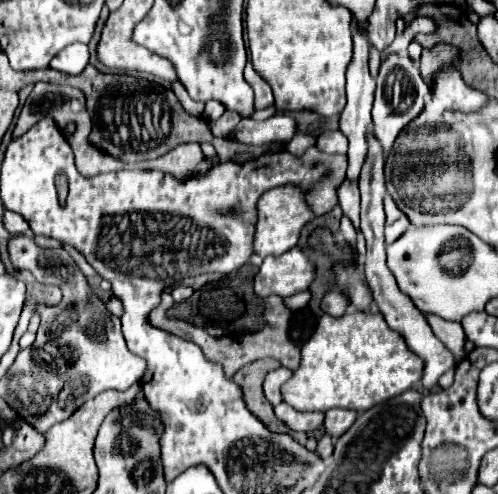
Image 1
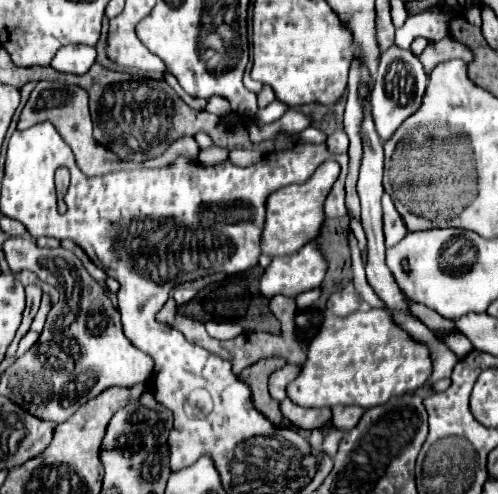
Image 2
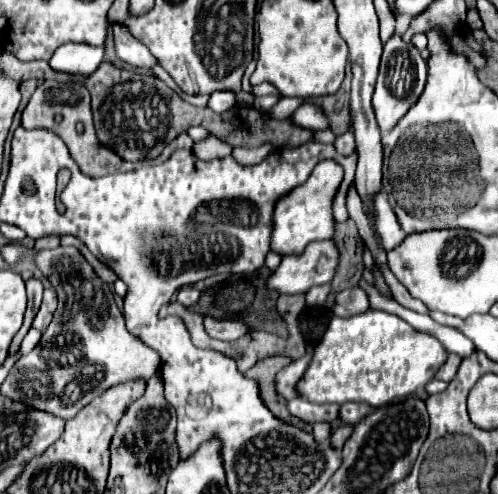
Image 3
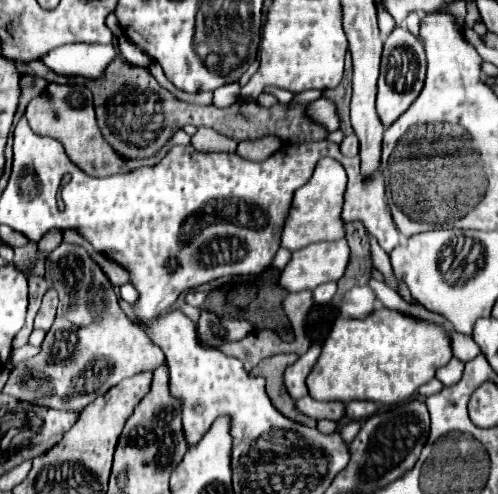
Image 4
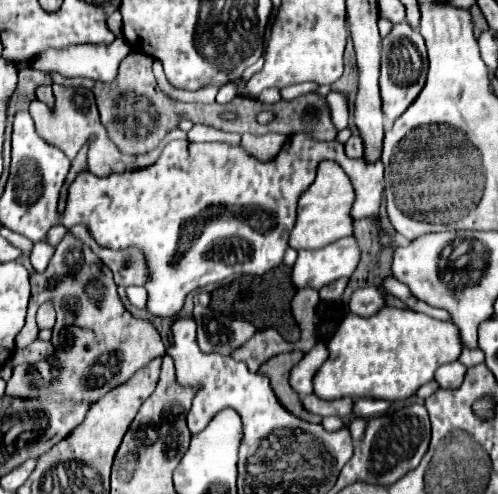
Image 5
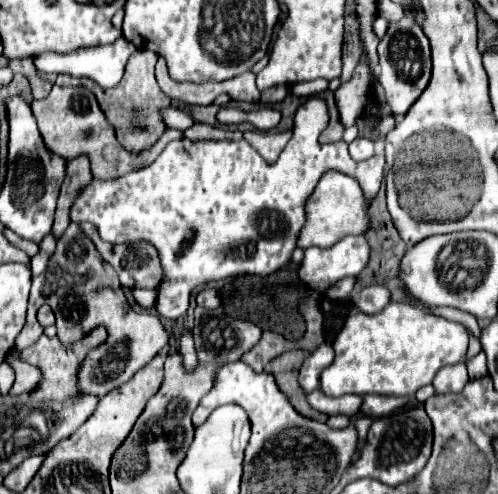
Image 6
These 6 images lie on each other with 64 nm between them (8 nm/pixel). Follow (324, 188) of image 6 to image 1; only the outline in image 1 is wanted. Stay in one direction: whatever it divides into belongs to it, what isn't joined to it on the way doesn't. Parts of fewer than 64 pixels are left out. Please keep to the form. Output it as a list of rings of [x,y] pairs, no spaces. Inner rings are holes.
[[[276,186],[268,192],[264,192],[256,204],[258,210],[258,220],[256,220],[256,230],[254,230],[254,240],[252,240],[252,250],[258,256],[280,256],[288,250],[292,250],[298,242],[298,234],[306,222],[314,218],[312,210],[306,206],[302,192],[298,186]]]

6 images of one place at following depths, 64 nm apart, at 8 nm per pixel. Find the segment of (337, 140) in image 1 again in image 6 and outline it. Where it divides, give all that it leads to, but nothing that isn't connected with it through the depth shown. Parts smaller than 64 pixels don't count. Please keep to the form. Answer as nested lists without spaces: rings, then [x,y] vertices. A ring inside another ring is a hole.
[[[356,138],[352,144],[350,144],[350,156],[354,160],[366,160],[374,154],[374,142],[368,140],[368,138]]]

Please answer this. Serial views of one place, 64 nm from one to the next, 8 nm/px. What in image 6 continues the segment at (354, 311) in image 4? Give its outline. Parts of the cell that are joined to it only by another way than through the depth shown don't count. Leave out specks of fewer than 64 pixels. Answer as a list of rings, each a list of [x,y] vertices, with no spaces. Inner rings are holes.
[[[372,284],[360,292],[360,296],[354,300],[354,306],[364,314],[376,314],[384,310],[384,306],[390,302],[390,294],[384,286]]]

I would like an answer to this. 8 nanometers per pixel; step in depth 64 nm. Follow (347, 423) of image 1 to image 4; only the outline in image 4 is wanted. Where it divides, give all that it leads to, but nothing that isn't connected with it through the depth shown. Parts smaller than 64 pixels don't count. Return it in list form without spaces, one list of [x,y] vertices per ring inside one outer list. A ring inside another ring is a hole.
[[[348,402],[346,404],[346,418],[348,420],[364,420],[376,412],[376,404],[372,402]]]

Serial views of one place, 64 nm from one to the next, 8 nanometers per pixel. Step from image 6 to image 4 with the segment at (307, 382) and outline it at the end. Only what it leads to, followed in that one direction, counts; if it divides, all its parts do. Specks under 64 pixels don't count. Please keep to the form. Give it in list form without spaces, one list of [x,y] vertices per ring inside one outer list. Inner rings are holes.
[[[312,344],[310,350],[304,356],[300,356],[292,366],[286,368],[286,372],[284,372],[284,386],[286,386],[288,394],[294,400],[298,400],[298,398],[308,394],[306,378],[308,372],[312,370],[312,364],[318,360],[318,356],[320,356],[320,344]]]

